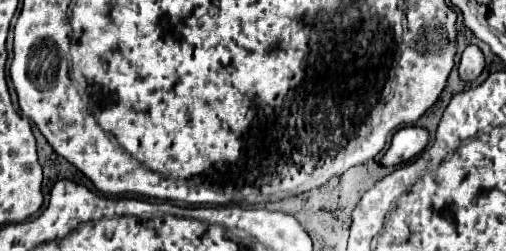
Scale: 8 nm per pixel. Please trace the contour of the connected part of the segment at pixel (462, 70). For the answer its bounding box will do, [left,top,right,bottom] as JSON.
[459,46,485,82]

